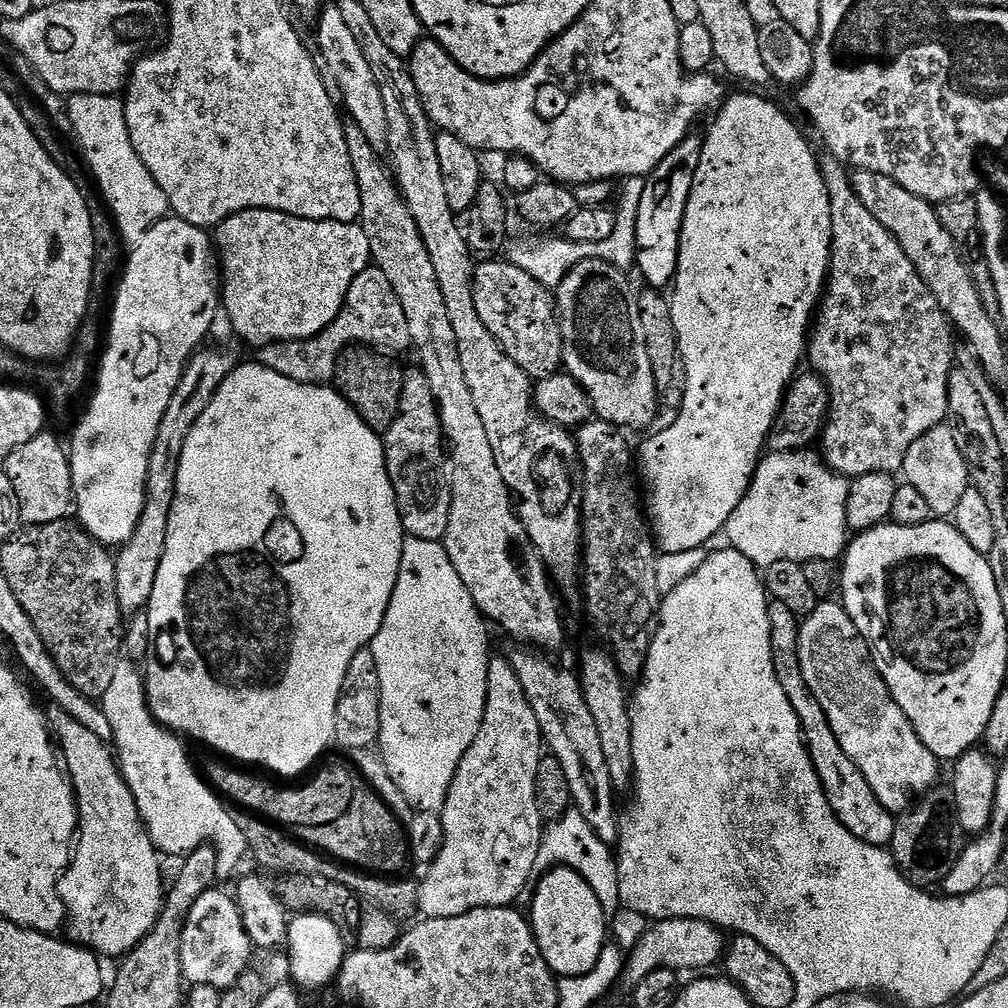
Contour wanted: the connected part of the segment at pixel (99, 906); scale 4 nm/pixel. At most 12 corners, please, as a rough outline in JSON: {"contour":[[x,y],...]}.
{"contour":[[50,728],[78,835],[67,939],[123,958],[164,908],[161,857],[109,747]]}

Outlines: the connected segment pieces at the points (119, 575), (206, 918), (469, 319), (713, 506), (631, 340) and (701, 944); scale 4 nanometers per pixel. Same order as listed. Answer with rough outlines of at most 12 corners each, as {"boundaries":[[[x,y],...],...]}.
{"boundaries":[[[200,350],[162,414],[142,518],[115,553],[121,613],[143,613],[166,554],[182,446],[232,352]],[[204,892],[184,917],[180,971],[223,990],[249,971],[233,897]],[[370,16],[347,20],[383,75],[390,170],[446,312],[472,335],[476,262],[449,208],[435,129]],[[715,113],[680,231],[680,417],[638,448],[664,554],[725,531],[832,267],[821,161]],[[605,261],[554,289],[563,367],[599,419],[656,420],[637,295]],[[657,920],[623,961],[623,983],[719,965],[726,936],[707,920]]]}

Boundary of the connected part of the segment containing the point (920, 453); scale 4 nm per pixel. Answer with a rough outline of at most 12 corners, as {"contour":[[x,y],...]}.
{"contour":[[951,427],[910,446],[902,476],[933,517],[951,517],[970,487]]}

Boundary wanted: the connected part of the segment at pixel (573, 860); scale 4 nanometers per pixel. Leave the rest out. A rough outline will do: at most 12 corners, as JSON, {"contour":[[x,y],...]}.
{"contour":[[569,810],[547,825],[536,867],[572,868],[621,907],[617,857]]}

